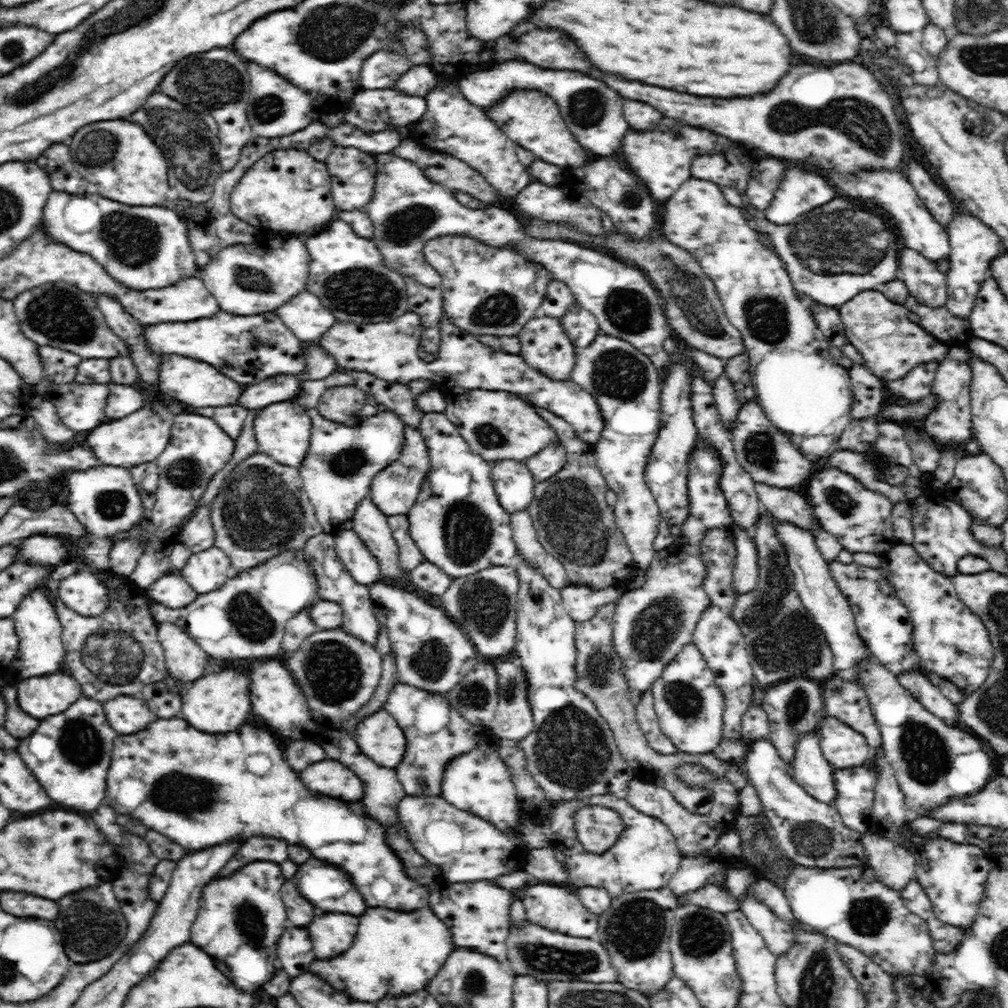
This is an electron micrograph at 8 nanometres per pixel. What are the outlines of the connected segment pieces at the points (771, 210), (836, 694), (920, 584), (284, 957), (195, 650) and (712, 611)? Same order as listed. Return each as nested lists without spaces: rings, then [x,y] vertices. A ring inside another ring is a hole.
[[[800,168],[786,170],[770,206],[764,216],[777,225],[792,225],[808,210],[828,204],[836,198],[836,191],[822,176],[802,172]]]
[[[833,675],[822,682],[822,697],[827,715],[862,733],[872,749],[883,746],[880,726],[874,718],[869,696],[862,687]]]
[[[898,543],[889,553],[891,574],[888,583],[894,587],[898,598],[906,605],[913,625],[912,644],[920,657],[919,669],[938,673],[952,681],[960,692],[967,696],[985,682],[993,664],[993,645],[988,629],[979,616],[976,616],[960,599],[950,577],[934,570],[910,544]]]
[[[286,928],[282,934],[282,944],[278,944],[278,958],[284,966],[284,971],[294,978],[308,971],[308,966],[316,958],[312,952],[312,942],[306,930],[302,928]]]
[[[157,623],[159,641],[164,649],[167,673],[184,683],[192,683],[207,672],[209,654],[174,623]]]
[[[710,604],[710,607],[702,612],[701,620],[698,620],[697,628],[694,630],[693,643],[703,654],[708,668],[714,673],[715,683],[724,695],[723,738],[747,743],[742,736],[742,716],[752,702],[752,684],[756,682],[746,650],[745,636],[740,625],[730,617],[728,612],[719,606]]]

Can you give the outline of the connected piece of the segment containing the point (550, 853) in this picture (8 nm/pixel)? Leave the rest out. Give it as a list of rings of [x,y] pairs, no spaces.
[[[549,846],[529,850],[525,871],[530,880],[546,880],[546,882],[568,882],[570,880],[567,867],[562,867],[562,863],[556,859],[555,850]]]

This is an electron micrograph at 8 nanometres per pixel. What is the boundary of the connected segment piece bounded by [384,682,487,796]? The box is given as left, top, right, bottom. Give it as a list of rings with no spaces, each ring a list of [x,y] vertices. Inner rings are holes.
[[[398,682],[388,694],[384,704],[385,709],[396,719],[396,722],[406,737],[406,755],[401,764],[395,769],[398,779],[408,796],[434,796],[442,794],[443,768],[454,756],[461,755],[473,749],[487,734],[487,728],[475,725],[464,719],[452,705],[445,693],[433,693]]]

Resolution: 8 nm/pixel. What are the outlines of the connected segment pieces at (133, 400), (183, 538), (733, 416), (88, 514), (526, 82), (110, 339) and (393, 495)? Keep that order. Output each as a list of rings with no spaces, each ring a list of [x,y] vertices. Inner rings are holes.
[[[110,382],[108,384],[110,396],[106,402],[106,418],[120,419],[133,414],[144,407],[144,396],[132,386],[120,386]]]
[[[210,504],[197,508],[178,534],[180,542],[196,554],[213,546],[214,527],[211,524]]]
[[[726,372],[712,382],[712,388],[719,419],[723,426],[726,426],[726,429],[730,431],[735,428],[734,422],[736,422],[738,412],[740,412],[741,401],[738,400],[732,382],[726,377]]]
[[[99,464],[94,468],[74,470],[62,476],[62,480],[66,489],[66,506],[86,527],[86,536],[79,538],[82,556],[88,557],[95,570],[110,570],[108,554],[113,545],[110,538],[129,531],[146,516],[146,508],[142,505],[132,474],[127,468]]]
[[[515,59],[496,63],[488,70],[470,73],[458,80],[458,86],[464,98],[484,112],[508,96],[514,88],[536,89],[550,95],[561,110],[562,118],[566,118],[566,126],[573,132],[574,138],[594,155],[609,155],[615,148],[620,148],[629,128],[622,112],[622,96],[600,80],[580,72],[544,70],[528,61]]]
[[[47,283],[42,284],[42,288],[32,288],[27,292],[22,292],[20,296],[13,298],[13,306],[22,333],[26,338],[33,340],[38,346],[58,347],[67,351],[72,351],[84,360],[110,359],[118,356],[129,357],[129,350],[122,338],[116,336],[108,324],[105,316],[98,307],[95,296],[90,296],[82,289],[67,283]]]
[[[406,425],[404,444],[398,458],[374,475],[368,497],[386,516],[406,515],[420,495],[422,484],[425,484],[431,471],[430,455],[422,434]]]

